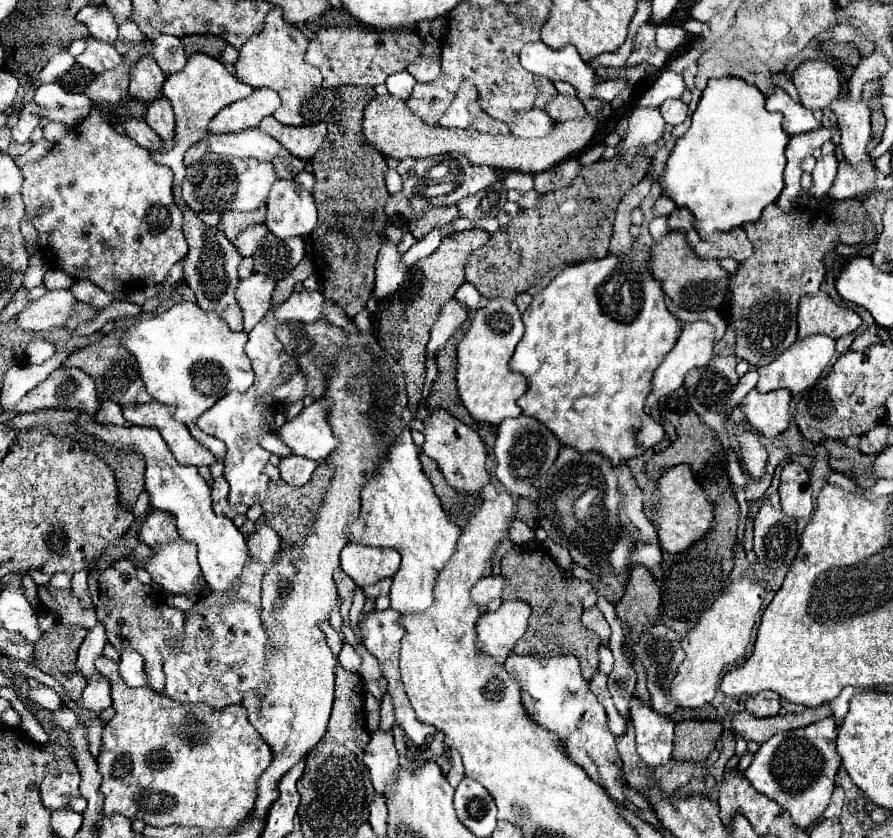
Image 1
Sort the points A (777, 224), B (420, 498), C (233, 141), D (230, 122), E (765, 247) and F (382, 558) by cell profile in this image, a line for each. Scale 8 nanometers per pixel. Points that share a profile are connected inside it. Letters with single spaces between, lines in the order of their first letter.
A E
B
C
D
F

